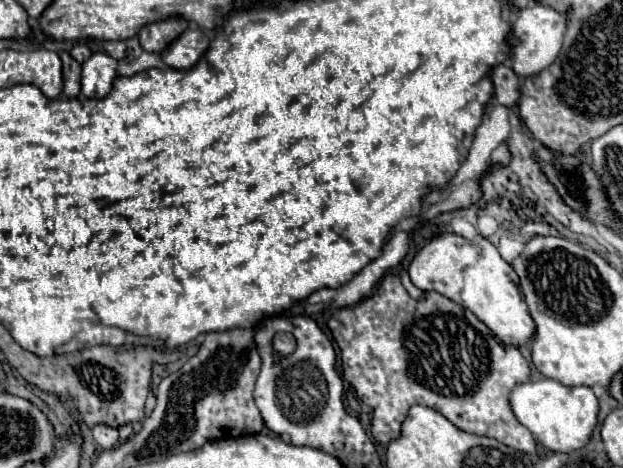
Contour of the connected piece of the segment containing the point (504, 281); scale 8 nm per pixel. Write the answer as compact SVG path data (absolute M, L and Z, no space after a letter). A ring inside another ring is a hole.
M441 234L417 252L409 264L409 276L417 288L425 292L435 290L449 300L455 300L459 306L475 312L475 316L483 320L483 324L487 324L487 328L491 328L503 344L521 348L535 336L535 322L523 300L519 276L483 236L475 236L469 242L457 234Z

